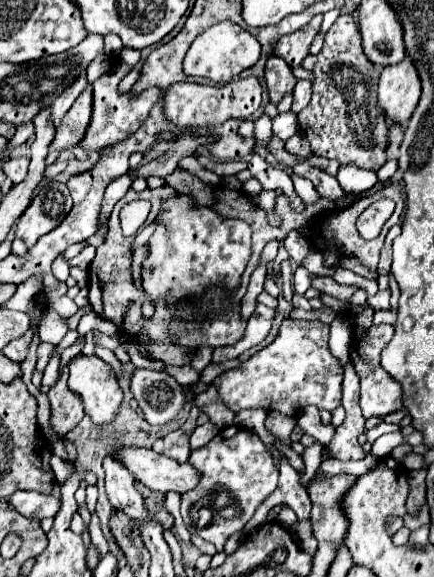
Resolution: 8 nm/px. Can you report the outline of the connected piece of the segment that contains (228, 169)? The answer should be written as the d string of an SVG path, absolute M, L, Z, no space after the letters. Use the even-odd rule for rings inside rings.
M199 156L201 166L216 173L220 178L235 175L236 173L246 170L248 164L242 161L232 161L226 163L216 163L208 157Z

